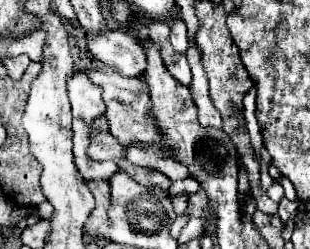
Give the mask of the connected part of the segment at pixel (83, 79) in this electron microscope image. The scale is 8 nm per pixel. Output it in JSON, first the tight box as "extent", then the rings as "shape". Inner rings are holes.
{"extent":[68,68,106,120],"shape":[[[76,68],[68,78],[68,94],[72,104],[72,116],[82,120],[96,120],[106,112],[102,100],[102,88],[88,78],[88,68]]]}

